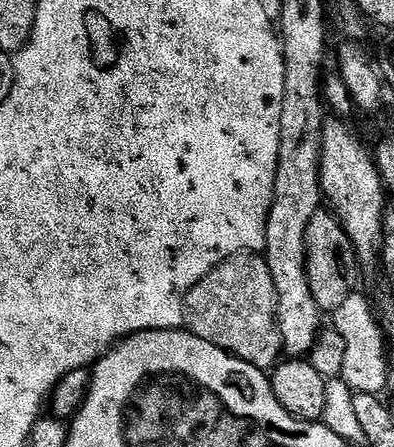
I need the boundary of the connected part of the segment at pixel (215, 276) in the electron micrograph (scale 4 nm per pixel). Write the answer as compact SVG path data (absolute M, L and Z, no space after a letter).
M242 255L239 257L232 257L230 261L225 261L222 265L217 265L213 268L213 270L185 297L184 328L188 330L188 332L194 333L199 339L207 339L207 343L215 343L215 347L219 347L223 351L227 351L231 355L235 355L239 359L251 363L256 369L263 369L266 371L272 370L274 366L282 360L283 346L281 343L281 328L277 322L277 292L275 291L275 283L271 279L269 263L265 260L264 256Z

